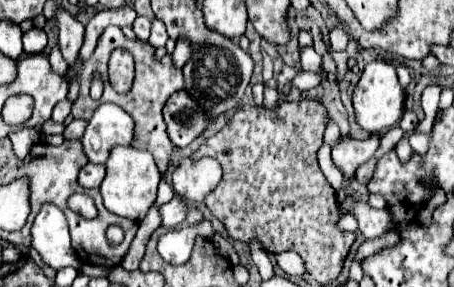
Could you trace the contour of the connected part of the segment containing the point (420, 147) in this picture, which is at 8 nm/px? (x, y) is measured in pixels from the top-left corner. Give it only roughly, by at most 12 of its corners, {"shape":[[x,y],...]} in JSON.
{"shape":[[413,134],[409,143],[414,144],[416,153],[426,153],[430,135]]}

